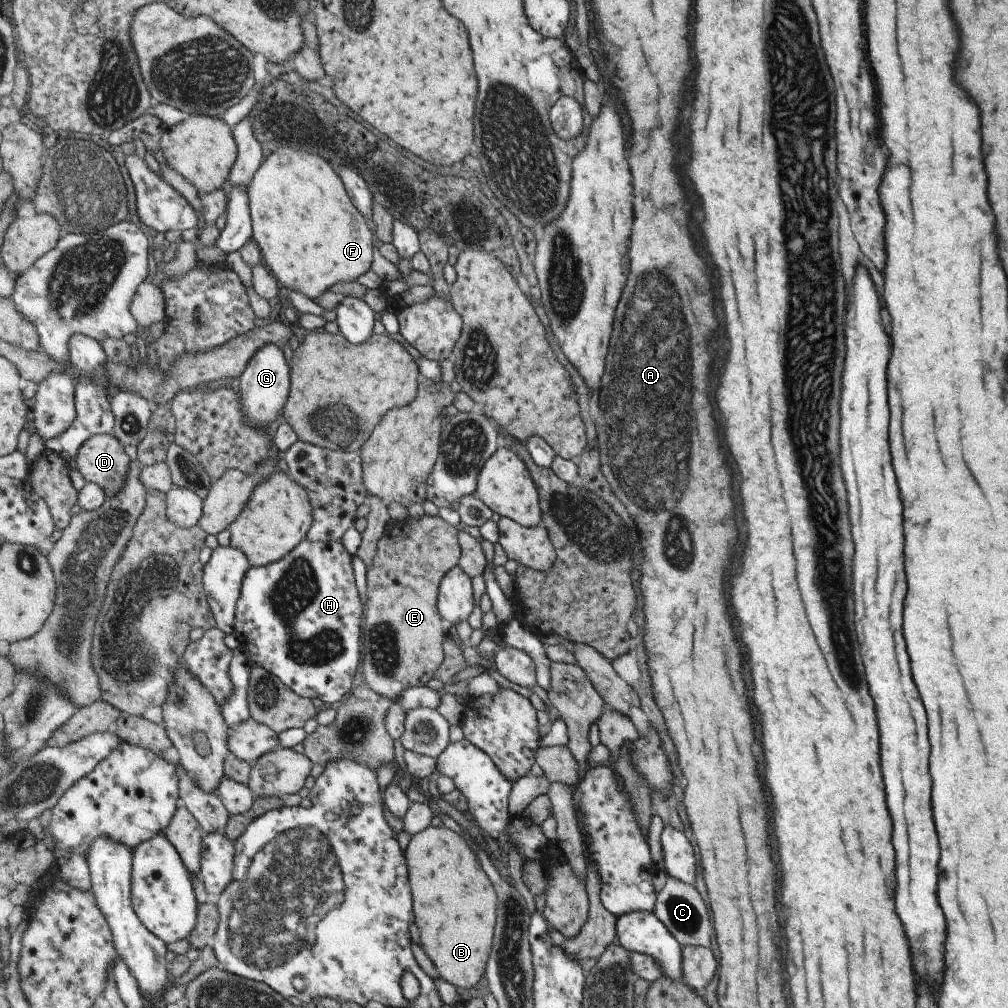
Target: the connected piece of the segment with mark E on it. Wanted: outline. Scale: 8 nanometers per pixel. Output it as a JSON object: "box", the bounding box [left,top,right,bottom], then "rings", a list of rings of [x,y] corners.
{"box":[363,514,462,702],"rings":[[[424,514],[420,518],[408,517],[403,521],[393,521],[387,525],[373,566],[368,570],[369,600],[366,604],[366,626],[364,639],[366,659],[363,661],[364,682],[379,694],[398,702],[400,696],[411,687],[429,684],[446,659],[446,635],[448,625],[442,612],[438,610],[438,598],[442,580],[446,578],[462,558],[459,530],[448,523],[440,514]]]}

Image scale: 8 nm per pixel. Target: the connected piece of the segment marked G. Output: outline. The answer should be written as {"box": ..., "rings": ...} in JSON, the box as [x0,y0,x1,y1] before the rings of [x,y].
{"box":[239,343,292,427],"rings":[[[277,343],[261,347],[249,360],[240,378],[239,394],[244,400],[242,411],[246,419],[254,427],[275,427],[282,421],[282,410],[290,398],[291,387],[292,368],[285,352]]]}

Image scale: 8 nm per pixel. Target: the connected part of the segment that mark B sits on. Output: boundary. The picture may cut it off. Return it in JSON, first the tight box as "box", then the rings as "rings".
{"box":[406,826,497,988],"rings":[[[430,826],[412,836],[407,846],[406,857],[411,872],[411,886],[415,896],[415,916],[417,926],[421,928],[423,948],[437,964],[437,972],[441,978],[455,987],[473,988],[479,980],[486,976],[490,954],[494,946],[494,934],[497,924],[497,892],[485,874],[477,854],[469,846],[469,842],[453,832],[447,826]]]}

